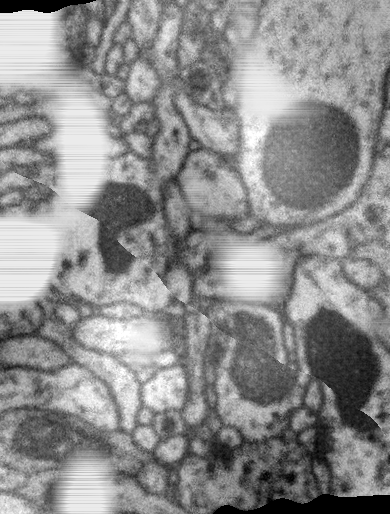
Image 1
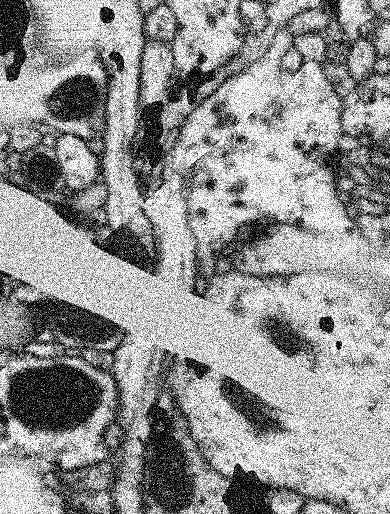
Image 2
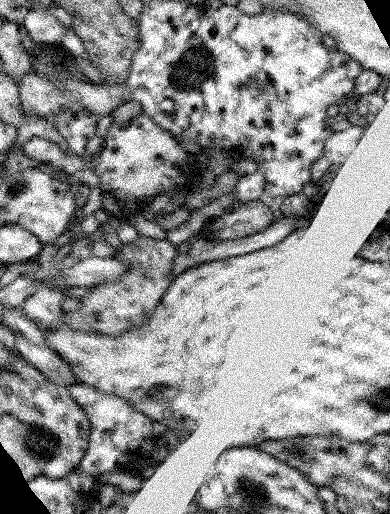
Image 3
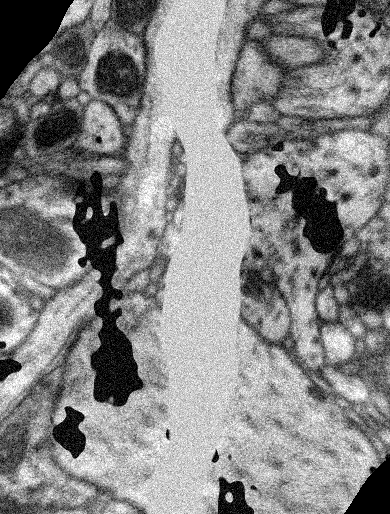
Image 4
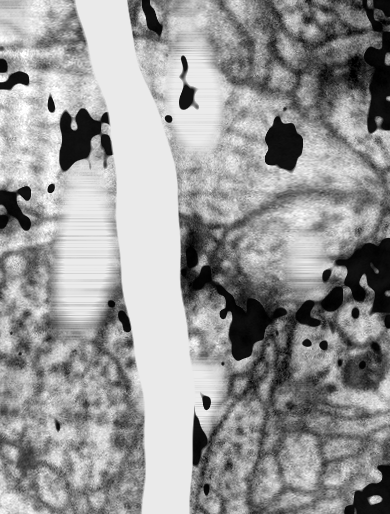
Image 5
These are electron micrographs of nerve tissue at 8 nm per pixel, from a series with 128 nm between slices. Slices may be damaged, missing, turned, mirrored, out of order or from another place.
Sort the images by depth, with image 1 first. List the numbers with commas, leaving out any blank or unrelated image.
1, 2, 4, 5, 3

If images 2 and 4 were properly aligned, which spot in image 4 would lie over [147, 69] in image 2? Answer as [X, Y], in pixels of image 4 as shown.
[238, 86]

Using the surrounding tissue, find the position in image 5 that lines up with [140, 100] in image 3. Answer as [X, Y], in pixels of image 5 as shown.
[135, 414]

